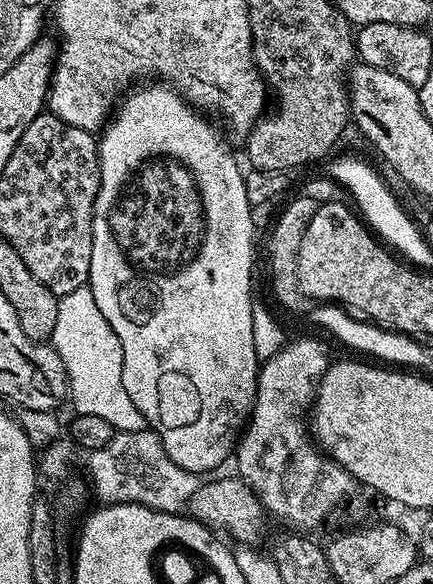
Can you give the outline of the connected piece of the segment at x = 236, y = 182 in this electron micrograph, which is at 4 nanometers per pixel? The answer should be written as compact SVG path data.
M160 83L149 85L152 85L149 89L137 88L132 91L137 91L137 93L129 92L119 102L114 113L114 120L103 130L98 141L100 190L92 212L92 250L87 286L93 291L98 311L102 313L106 323L113 328L118 342L122 345L123 386L126 387L126 393L130 395L135 407L138 407L138 411L145 417L147 428L153 429L162 439L162 447L166 455L170 455L170 459L174 459L178 467L197 475L204 475L207 469L216 469L227 457L229 460L233 456L238 438L252 415L252 404L256 402L256 379L261 362L255 355L254 319L252 318L254 302L254 296L252 296L252 207L254 208L254 205L250 200L250 190L245 181L245 174L242 170L240 171L235 155L228 153L227 143L220 138L219 131L204 118L207 116L197 112L175 89L165 87Z

